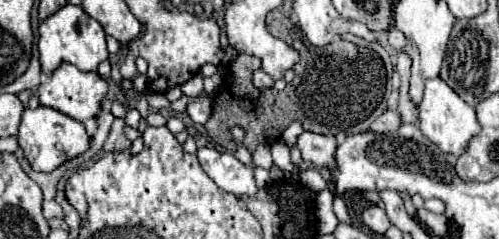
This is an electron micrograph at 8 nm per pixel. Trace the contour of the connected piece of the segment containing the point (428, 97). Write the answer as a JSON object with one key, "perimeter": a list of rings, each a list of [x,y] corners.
{"perimeter":[[[429,79],[425,83],[425,95],[419,105],[419,129],[421,133],[435,143],[445,155],[461,155],[465,153],[469,141],[481,131],[479,121],[475,117],[475,107],[467,105],[443,79]]]}

